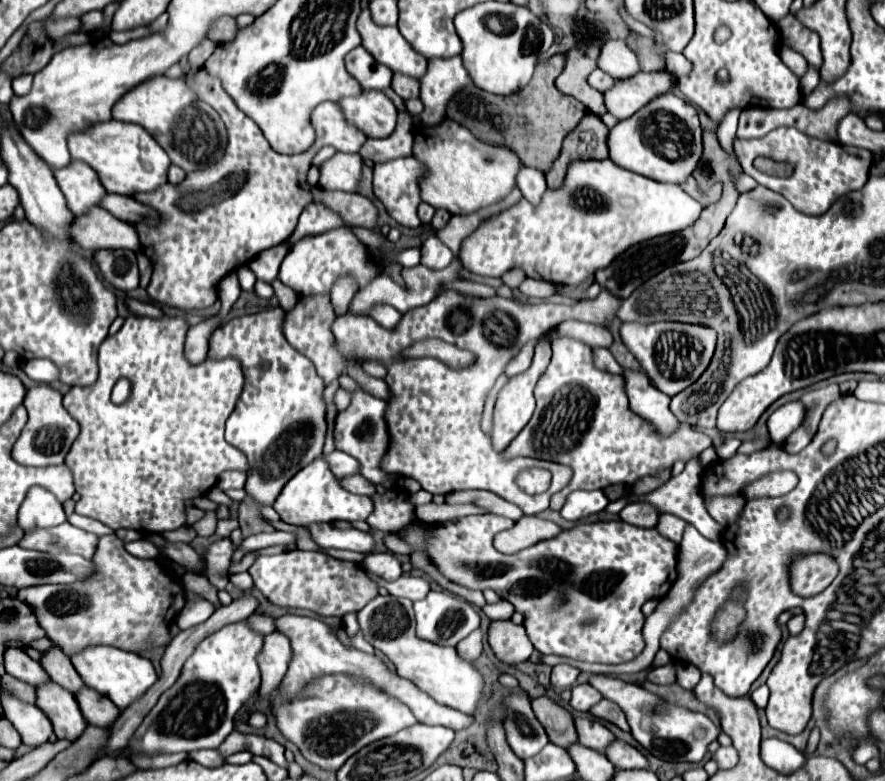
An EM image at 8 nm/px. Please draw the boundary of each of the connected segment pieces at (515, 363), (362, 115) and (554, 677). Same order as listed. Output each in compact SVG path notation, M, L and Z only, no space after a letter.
M527 342L523 346L523 350L507 364L507 368L505 368L505 374L507 376L517 376L517 374L529 370L531 360L533 360L533 346L535 346L535 342Z
M361 92L355 98L337 102L349 124L363 130L369 138L387 138L397 126L397 108L381 92Z
M557 664L551 672L551 686L555 690L565 690L565 688L571 688L575 684L579 676L579 670L569 666L569 664Z

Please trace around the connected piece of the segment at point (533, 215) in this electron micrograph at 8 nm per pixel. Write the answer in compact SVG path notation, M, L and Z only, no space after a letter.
M577 160L569 166L565 184L559 190L547 190L539 206L531 206L525 198L513 206L497 214L497 218L489 218L479 226L473 236L469 236L461 246L461 262L469 272L479 276L503 276L511 268L521 268L529 278L541 278L549 282L561 284L577 284L583 282L589 274L599 268L605 268L613 262L629 246L651 240L655 236L673 234L689 228L699 218L703 206L683 192L677 184L663 184L657 180L649 180L641 174L629 172L617 166L613 160Z

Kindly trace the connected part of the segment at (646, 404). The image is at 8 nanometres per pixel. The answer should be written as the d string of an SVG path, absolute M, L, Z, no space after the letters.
M625 370L623 376L631 400L629 408L647 422L651 422L661 434L673 434L673 430L677 430L679 426L679 420L669 410L671 398L657 390L643 372Z

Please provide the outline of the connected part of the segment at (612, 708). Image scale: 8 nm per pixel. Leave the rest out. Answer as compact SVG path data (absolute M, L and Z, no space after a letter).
M603 698L603 700L601 700L601 702L597 702L589 712L591 712L595 718L609 720L609 722L617 724L621 730L629 732L629 724L627 724L625 712L623 712L623 710L619 710L619 706L617 706L615 702L611 702L611 700L605 700L605 698Z

